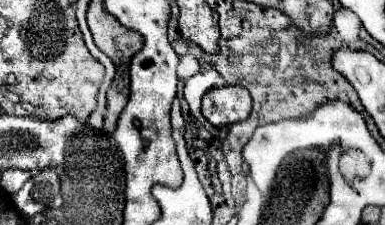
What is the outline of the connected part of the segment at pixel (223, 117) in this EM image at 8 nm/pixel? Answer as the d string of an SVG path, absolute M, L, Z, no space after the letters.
M241 85L215 87L203 95L203 115L215 127L247 119L249 113L251 113L251 95Z

